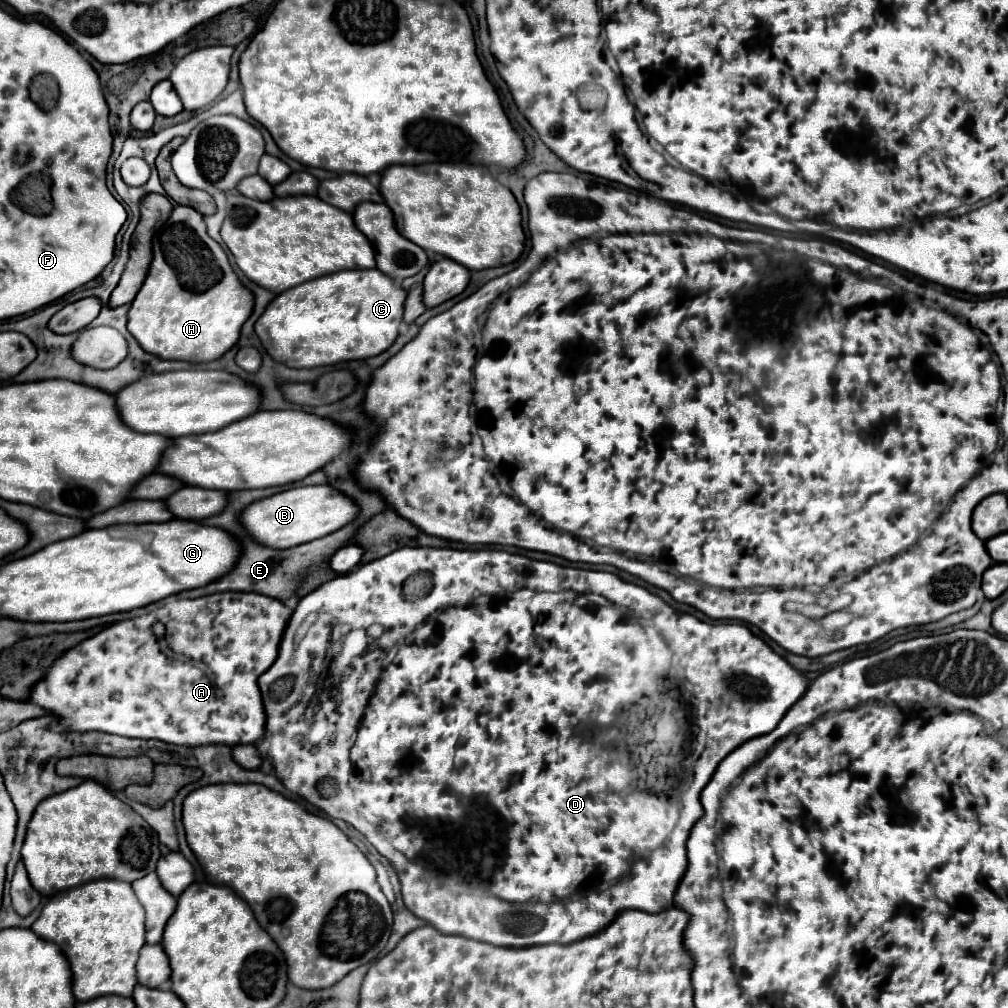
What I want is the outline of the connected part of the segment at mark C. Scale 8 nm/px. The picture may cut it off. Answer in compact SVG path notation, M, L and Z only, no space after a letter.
M342 270L298 284L276 296L256 322L266 352L288 368L318 368L366 360L386 352L404 314L406 292L380 270Z

